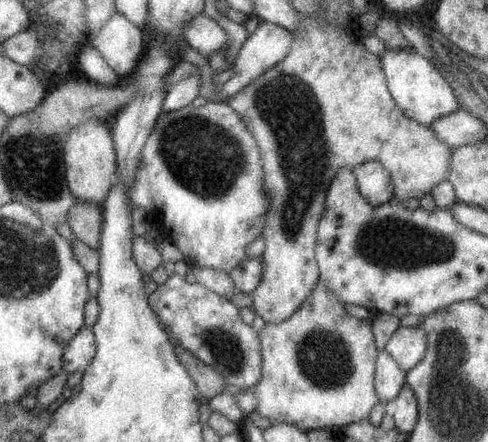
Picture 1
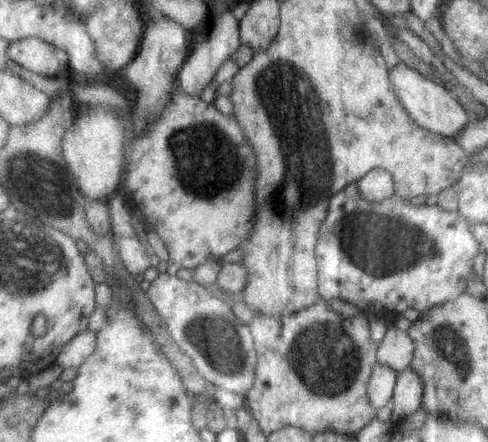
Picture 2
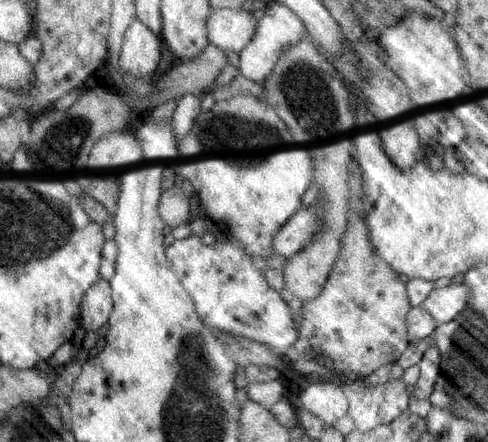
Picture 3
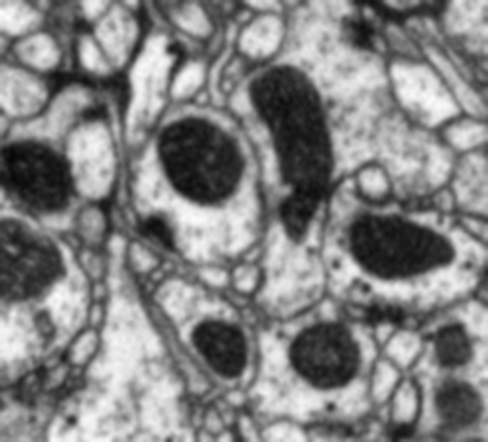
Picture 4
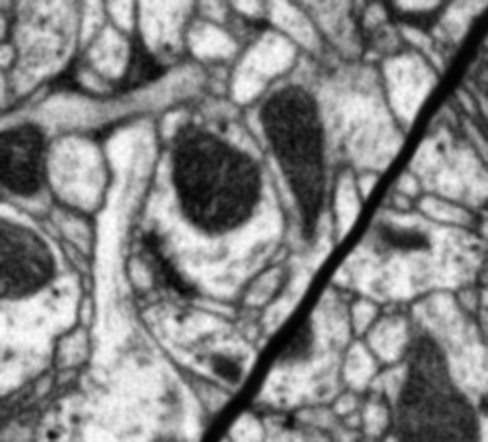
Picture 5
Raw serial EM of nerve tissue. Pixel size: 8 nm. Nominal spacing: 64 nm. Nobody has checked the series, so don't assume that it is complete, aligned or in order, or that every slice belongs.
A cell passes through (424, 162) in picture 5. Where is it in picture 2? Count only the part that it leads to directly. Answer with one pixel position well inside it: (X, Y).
(486, 195)

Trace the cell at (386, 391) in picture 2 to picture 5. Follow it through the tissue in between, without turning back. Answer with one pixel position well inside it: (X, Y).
(360, 366)

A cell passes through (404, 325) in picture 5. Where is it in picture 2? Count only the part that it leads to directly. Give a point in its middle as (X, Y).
(398, 350)

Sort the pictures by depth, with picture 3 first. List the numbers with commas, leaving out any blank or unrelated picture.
3, 5, 1, 4, 2

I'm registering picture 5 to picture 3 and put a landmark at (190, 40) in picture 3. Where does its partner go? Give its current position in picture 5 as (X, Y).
(171, 53)

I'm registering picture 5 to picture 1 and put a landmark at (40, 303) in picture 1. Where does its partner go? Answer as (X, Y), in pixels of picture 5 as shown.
(38, 301)

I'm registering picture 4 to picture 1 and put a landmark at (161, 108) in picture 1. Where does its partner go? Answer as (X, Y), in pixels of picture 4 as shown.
(164, 110)

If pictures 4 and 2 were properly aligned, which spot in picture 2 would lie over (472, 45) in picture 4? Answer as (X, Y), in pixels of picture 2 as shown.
(469, 51)

